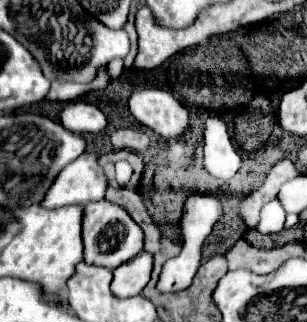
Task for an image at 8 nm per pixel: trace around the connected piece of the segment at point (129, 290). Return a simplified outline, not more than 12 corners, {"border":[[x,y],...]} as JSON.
{"border":[[149,252],[113,270],[111,292],[131,298],[143,292],[153,268]]}

